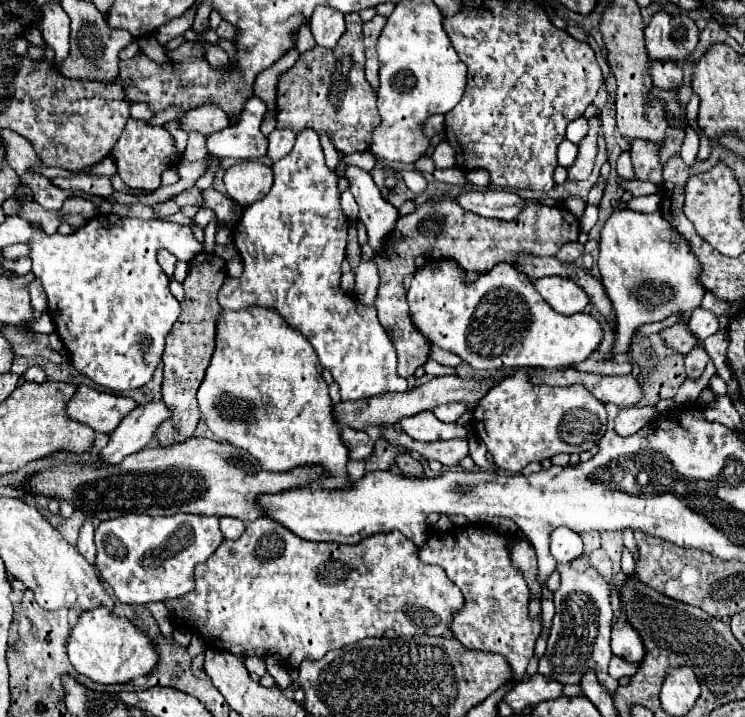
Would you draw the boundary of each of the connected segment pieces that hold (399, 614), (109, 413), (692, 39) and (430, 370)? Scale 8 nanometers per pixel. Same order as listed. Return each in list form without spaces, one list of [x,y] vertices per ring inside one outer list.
[[[257,519],[253,523],[247,525],[245,533],[237,539],[237,541],[229,541],[225,539],[221,543],[221,547],[207,559],[207,569],[195,569],[195,589],[189,591],[187,595],[173,599],[173,601],[165,601],[165,607],[169,609],[171,615],[181,615],[181,623],[191,623],[199,635],[203,637],[203,641],[209,647],[221,649],[221,651],[229,651],[229,653],[237,653],[241,657],[249,657],[249,655],[257,655],[257,657],[269,657],[269,655],[279,655],[279,661],[283,667],[287,669],[297,669],[301,665],[301,661],[311,659],[317,661],[321,659],[325,653],[339,649],[343,645],[349,643],[357,643],[363,641],[365,637],[383,637],[385,631],[393,629],[399,637],[415,637],[415,635],[431,635],[431,637],[443,637],[447,635],[447,631],[451,631],[451,621],[457,613],[457,609],[461,609],[463,605],[463,597],[461,591],[447,579],[445,571],[439,565],[427,565],[417,557],[417,547],[413,545],[413,541],[409,541],[405,535],[393,531],[393,533],[377,533],[367,537],[365,541],[357,543],[357,545],[345,545],[345,543],[327,543],[327,541],[301,541],[301,537],[293,537],[293,533],[289,533],[285,527],[277,525],[271,519]]]
[[[77,385],[73,397],[65,405],[65,411],[71,419],[89,425],[97,433],[111,433],[133,407],[137,407],[137,403],[131,397]]]
[[[657,13],[645,27],[645,47],[651,61],[683,61],[695,51],[697,41],[699,41],[699,29],[695,21],[685,15],[671,17],[667,13]]]
[[[431,359],[423,365],[423,369],[425,369],[425,373],[431,375],[431,377],[435,377],[435,375],[449,375],[449,373],[455,373],[453,367],[443,367],[443,365],[439,365],[437,361],[431,361]]]

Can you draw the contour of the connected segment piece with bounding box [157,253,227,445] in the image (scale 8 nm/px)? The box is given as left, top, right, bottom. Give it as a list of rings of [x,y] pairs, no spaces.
[[[199,253],[189,263],[189,275],[183,281],[185,289],[185,301],[181,303],[181,315],[167,333],[165,339],[165,351],[163,351],[163,399],[165,405],[171,409],[171,419],[159,427],[157,441],[159,445],[173,445],[181,443],[187,437],[193,437],[195,427],[199,423],[199,409],[195,393],[205,377],[205,371],[209,367],[209,361],[213,357],[215,349],[215,337],[217,337],[217,317],[223,313],[223,309],[217,303],[217,291],[221,287],[219,279],[225,279],[225,261],[217,255]]]

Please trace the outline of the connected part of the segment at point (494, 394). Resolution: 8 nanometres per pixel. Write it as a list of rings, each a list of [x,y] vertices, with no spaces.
[[[501,381],[473,411],[473,433],[487,445],[497,469],[509,473],[519,473],[527,463],[557,453],[583,453],[599,443],[605,429],[605,407],[583,385],[533,387],[527,381]]]

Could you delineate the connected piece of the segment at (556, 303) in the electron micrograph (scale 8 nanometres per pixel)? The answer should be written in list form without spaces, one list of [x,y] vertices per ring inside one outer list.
[[[541,277],[535,281],[535,287],[541,297],[561,315],[581,313],[589,303],[585,291],[565,277]]]

